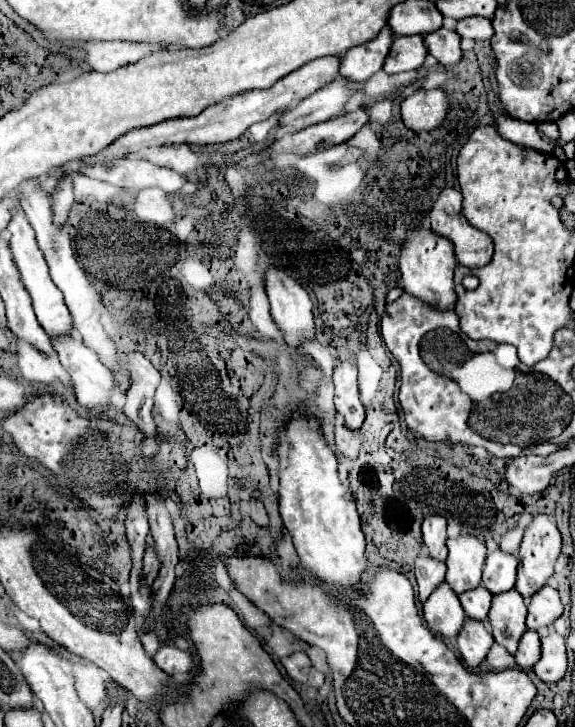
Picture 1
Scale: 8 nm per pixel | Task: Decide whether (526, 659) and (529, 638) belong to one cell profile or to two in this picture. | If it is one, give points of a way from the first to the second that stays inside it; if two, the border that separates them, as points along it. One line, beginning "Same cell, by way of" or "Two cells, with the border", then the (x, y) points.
Same cell, by way of (527, 659)

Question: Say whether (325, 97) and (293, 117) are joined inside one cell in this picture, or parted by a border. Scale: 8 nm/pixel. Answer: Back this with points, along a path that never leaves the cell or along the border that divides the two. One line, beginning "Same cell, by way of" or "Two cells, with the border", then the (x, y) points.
Same cell, by way of (310, 105)

